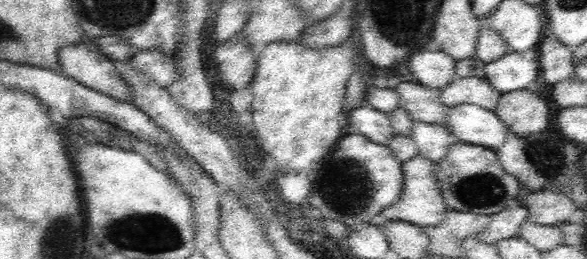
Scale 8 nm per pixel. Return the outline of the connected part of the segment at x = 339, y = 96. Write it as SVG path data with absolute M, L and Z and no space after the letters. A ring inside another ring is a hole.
M244 33L240 35L234 35L230 37L228 41L224 41L222 45L218 45L216 49L216 63L218 63L218 73L222 75L222 79L226 81L228 89L230 91L240 91L240 89L246 89L250 85L252 93L254 93L254 99L252 99L252 125L250 125L250 135L256 137L256 141L262 145L262 151L268 159L276 161L276 169L280 173L300 173L300 171L316 171L322 167L322 161L328 157L328 153L332 153L332 149L336 147L336 143L344 137L344 129L342 125L338 123L338 117L344 113L344 103L346 103L346 85L350 81L350 77L354 75L354 69L356 69L356 49L352 47L350 41L344 41L340 45L330 45L330 47L308 47L300 41L272 41L268 43L266 47L262 49L256 49L248 43L248 39L244 37Z

